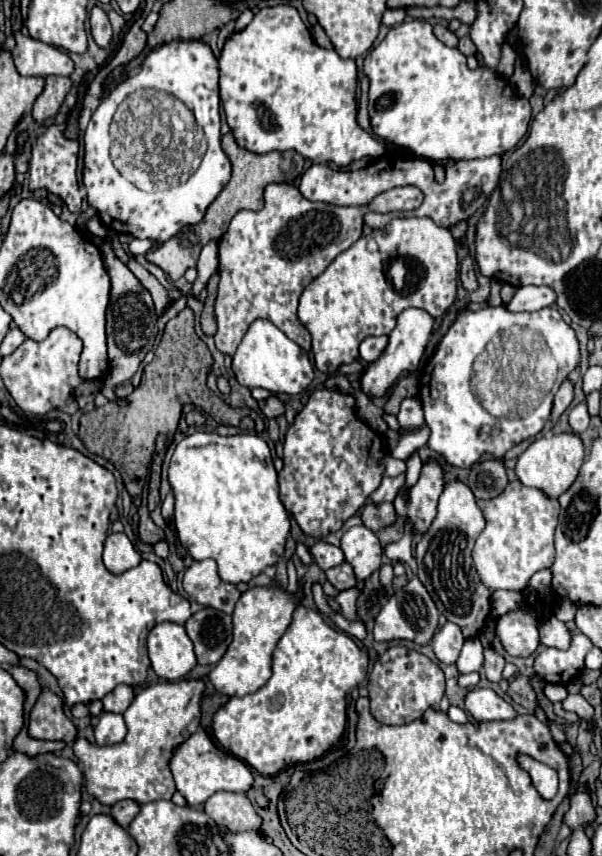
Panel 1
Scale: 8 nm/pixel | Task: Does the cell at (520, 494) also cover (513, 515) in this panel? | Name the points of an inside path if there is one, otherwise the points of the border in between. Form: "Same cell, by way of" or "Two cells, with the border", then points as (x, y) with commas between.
Same cell, by way of (509, 507)

